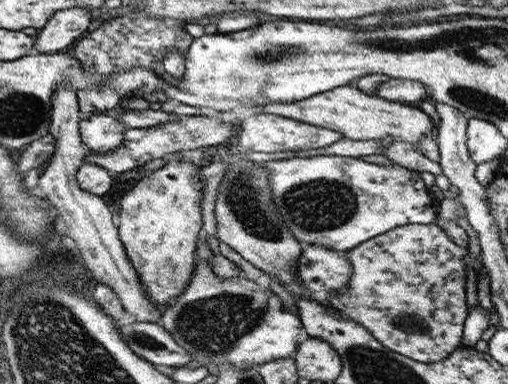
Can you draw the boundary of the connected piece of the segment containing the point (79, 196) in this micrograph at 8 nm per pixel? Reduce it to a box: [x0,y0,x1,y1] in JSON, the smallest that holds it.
[30,83,163,323]

